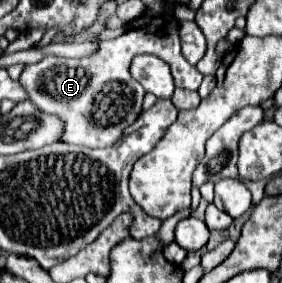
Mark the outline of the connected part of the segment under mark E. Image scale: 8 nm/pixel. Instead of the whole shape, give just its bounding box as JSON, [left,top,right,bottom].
[20,16,202,148]

